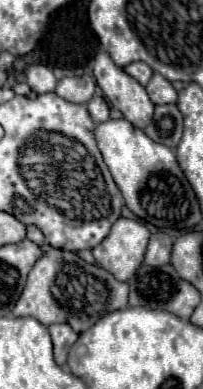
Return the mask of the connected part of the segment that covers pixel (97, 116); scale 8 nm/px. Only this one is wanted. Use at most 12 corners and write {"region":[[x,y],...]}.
{"region":[[101,95],[89,103],[89,115],[95,123],[109,121],[109,105]]}

